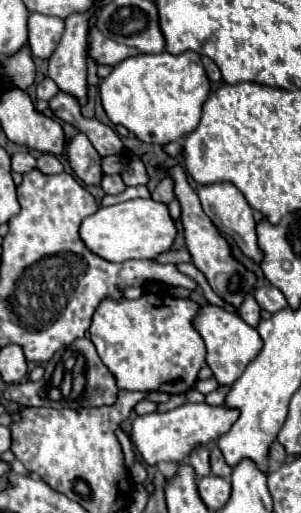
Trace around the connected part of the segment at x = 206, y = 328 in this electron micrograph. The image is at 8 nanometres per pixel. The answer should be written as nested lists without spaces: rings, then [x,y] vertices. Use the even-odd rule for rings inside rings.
[[[205,303],[199,307],[199,311],[193,319],[193,327],[199,331],[199,335],[205,341],[205,349],[207,349],[205,361],[221,385],[235,383],[241,377],[241,373],[245,371],[247,363],[251,359],[255,359],[255,355],[263,347],[259,333],[253,327],[249,327],[239,315],[235,315],[223,307],[211,305],[211,303]]]

